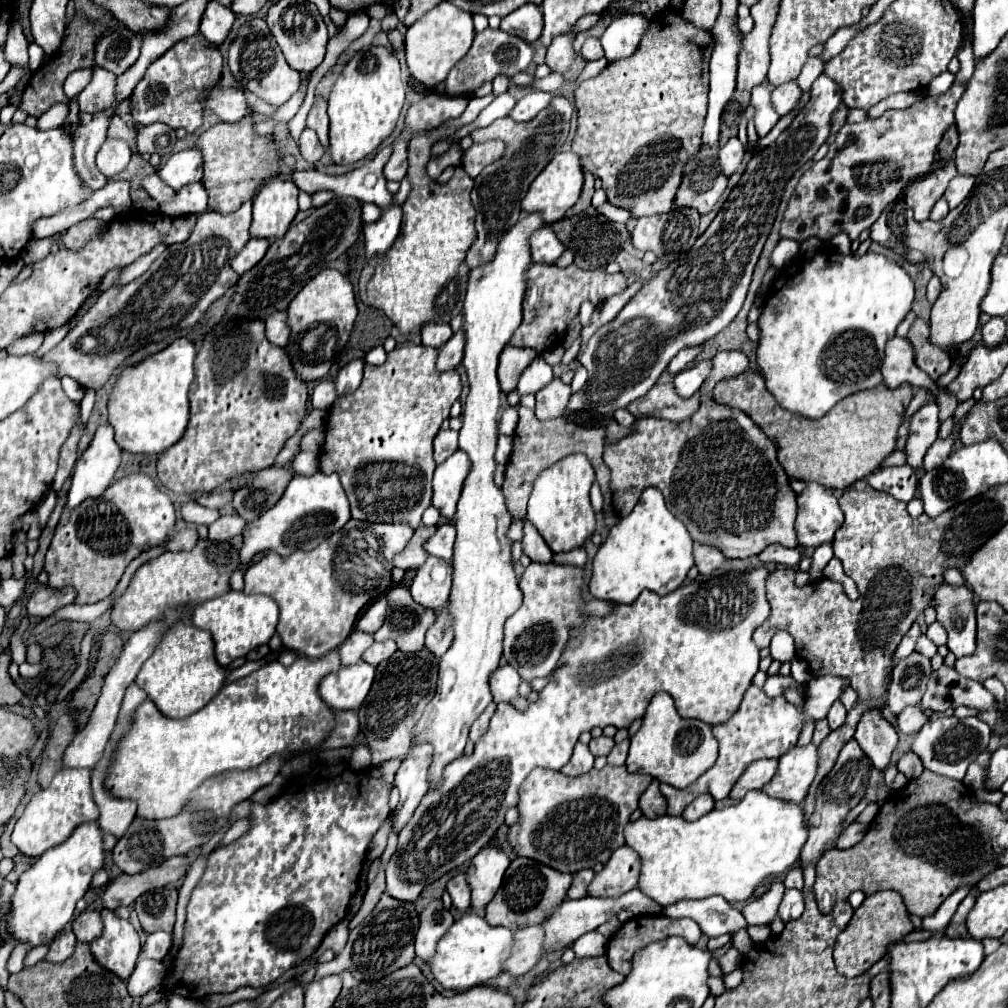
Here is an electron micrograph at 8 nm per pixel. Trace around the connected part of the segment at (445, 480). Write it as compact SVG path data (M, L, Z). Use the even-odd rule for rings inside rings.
M456 452L446 464L438 464L434 472L434 496L432 506L448 520L452 520L456 512L456 504L460 498L462 482L466 480L466 470L470 470L470 462L462 452Z

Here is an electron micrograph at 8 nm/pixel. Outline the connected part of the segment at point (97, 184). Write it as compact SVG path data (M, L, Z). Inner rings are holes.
M94 114L94 120L90 124L78 124L76 126L76 134L74 134L74 166L78 166L78 174L82 174L82 178L86 178L86 184L92 190L98 190L98 188L102 188L106 184L106 178L98 172L95 163L96 155L104 140L106 140L106 114Z

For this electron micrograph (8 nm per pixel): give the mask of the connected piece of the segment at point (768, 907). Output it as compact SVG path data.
M774 882L764 896L746 904L744 910L742 910L742 916L746 918L748 926L770 924L776 918L776 910L778 910L778 904L780 904L782 896L784 896L784 884Z

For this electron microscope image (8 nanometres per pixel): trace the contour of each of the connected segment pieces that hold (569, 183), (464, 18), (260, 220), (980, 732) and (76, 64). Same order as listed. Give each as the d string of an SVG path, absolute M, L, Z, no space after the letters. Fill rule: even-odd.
M558 152L548 164L546 168L536 176L536 180L530 184L526 198L522 200L522 210L526 212L544 212L544 218L548 222L556 222L560 220L568 208L572 208L576 204L576 200L580 198L582 192L582 182L584 182L584 172L582 172L582 162L580 156L574 152Z
M440 2L436 8L418 18L412 26L408 26L406 62L412 76L426 86L436 86L438 82L444 82L450 68L460 58L466 56L466 52L472 46L472 40L474 40L472 16L464 10L458 10L452 2Z
M272 178L254 198L252 238L282 238L298 212L298 186L292 180Z
M940 716L922 726L922 730L918 732L912 744L912 752L922 758L924 768L952 780L962 780L968 766L978 758L978 754L986 752L990 736L992 736L992 728L974 716L972 718Z
M76 14L76 18L72 20L72 24L66 28L66 36L64 36L64 42L60 46L60 50L50 58L50 62L42 64L30 78L24 94L22 94L22 102L20 102L20 108L26 110L30 116L42 116L52 104L56 102L68 102L68 98L64 96L62 92L62 82L66 80L66 76L74 70L80 70L80 68L90 68L92 66L92 50L94 50L94 40L96 36L100 34L102 30L92 26L92 22L82 16L82 14Z

